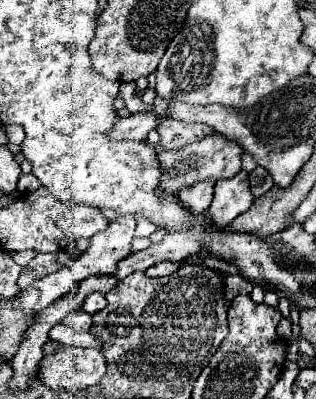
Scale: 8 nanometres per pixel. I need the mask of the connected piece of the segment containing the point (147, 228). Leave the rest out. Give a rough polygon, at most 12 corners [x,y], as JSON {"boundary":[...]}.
{"boundary":[[136,214],[134,237],[150,236],[158,229],[142,215]]}

